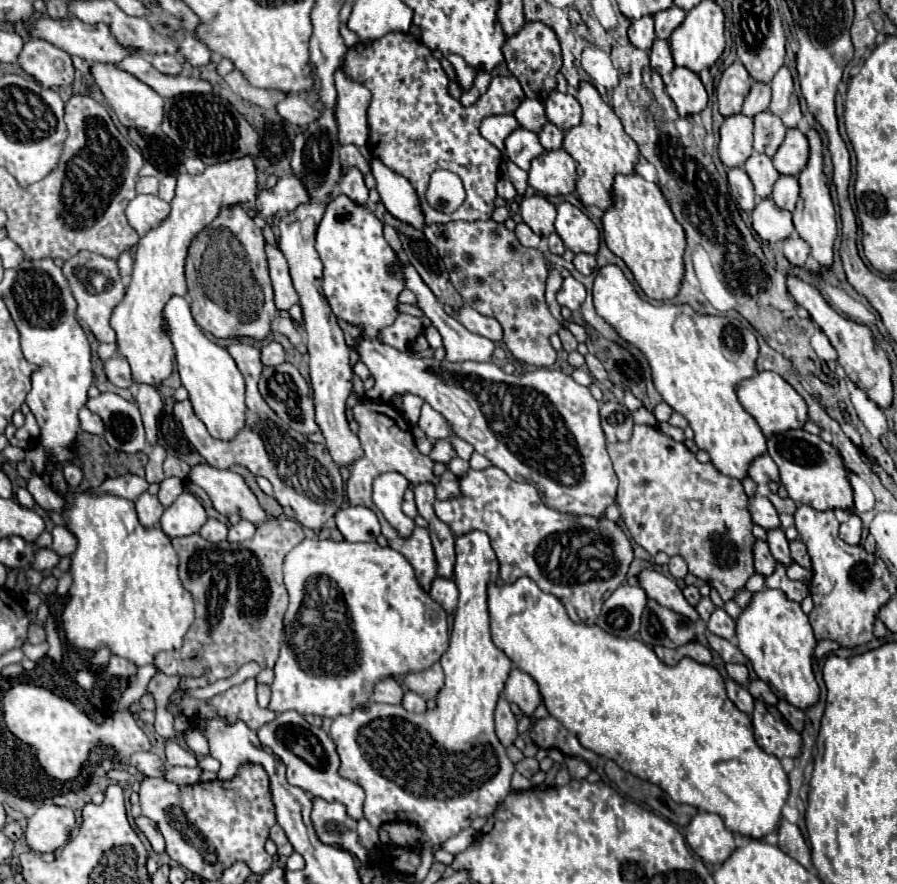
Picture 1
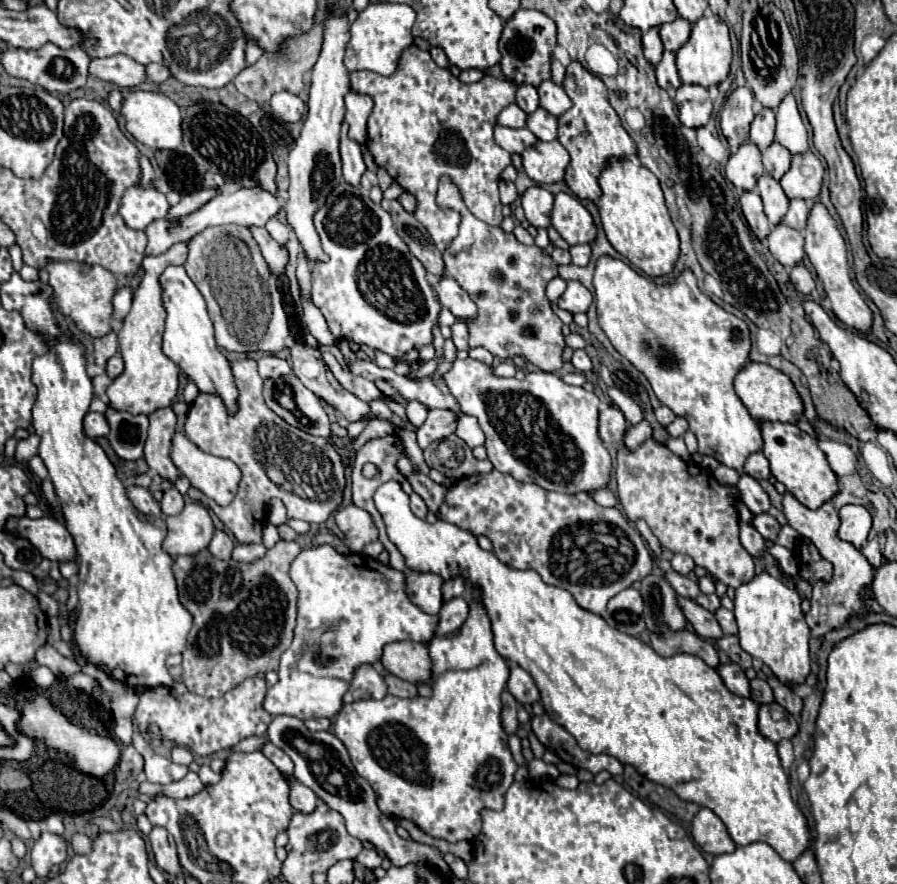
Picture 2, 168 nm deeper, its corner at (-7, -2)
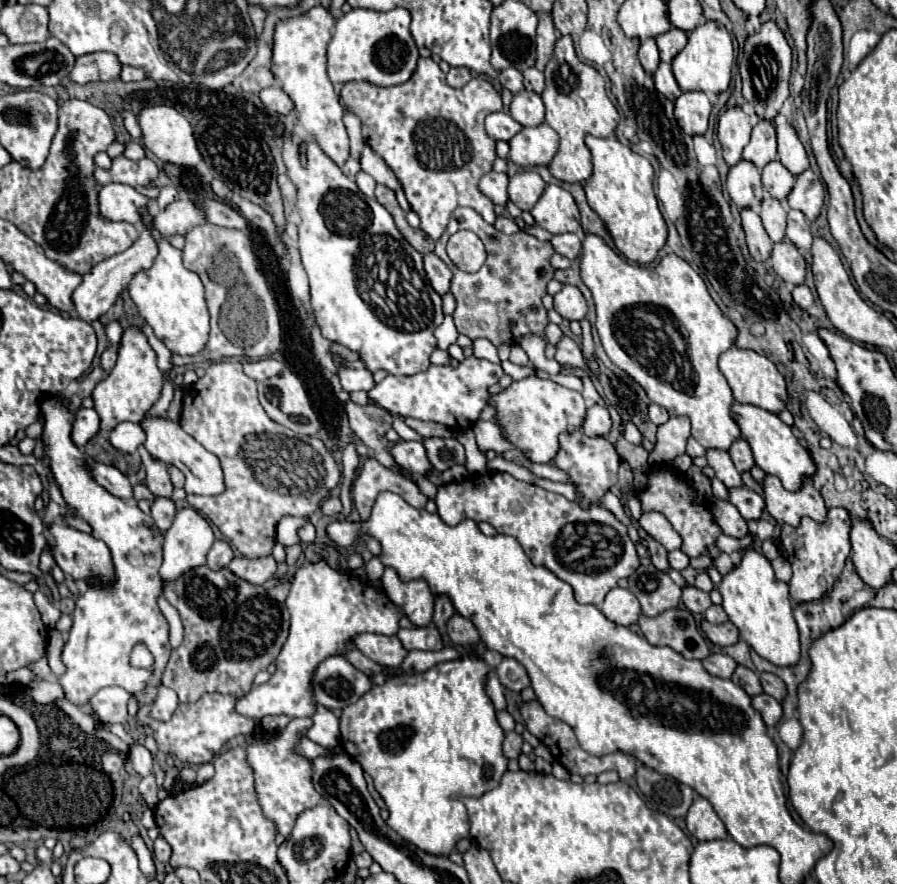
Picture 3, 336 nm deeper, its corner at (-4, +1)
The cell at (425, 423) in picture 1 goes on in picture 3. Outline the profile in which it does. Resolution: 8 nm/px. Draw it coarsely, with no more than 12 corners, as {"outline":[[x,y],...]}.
{"outline":[[417,440],[395,442],[391,454],[413,474],[431,468]]}

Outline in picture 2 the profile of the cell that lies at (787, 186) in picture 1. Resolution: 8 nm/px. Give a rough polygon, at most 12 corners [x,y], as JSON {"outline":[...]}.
{"outline":[[792,199],[784,223],[802,231],[806,227],[808,203]]}

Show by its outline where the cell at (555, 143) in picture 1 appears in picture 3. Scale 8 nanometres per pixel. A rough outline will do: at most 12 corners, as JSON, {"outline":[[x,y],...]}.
{"outline":[[535,92],[513,94],[511,116],[521,126],[541,126],[545,104]]}

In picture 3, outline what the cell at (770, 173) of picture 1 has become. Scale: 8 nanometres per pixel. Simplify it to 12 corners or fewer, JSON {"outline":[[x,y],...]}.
{"outline":[[769,194],[761,200],[761,220],[773,242],[785,236],[787,208]]}

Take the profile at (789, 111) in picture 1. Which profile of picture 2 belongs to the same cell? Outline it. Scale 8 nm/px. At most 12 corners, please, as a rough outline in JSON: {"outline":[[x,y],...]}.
{"outline":[[794,95],[776,109],[776,141],[792,155],[808,151]]}

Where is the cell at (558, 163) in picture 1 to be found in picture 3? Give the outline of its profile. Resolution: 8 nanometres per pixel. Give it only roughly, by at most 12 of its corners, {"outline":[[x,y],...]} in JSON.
{"outline":[[547,124],[509,140],[521,168],[547,166],[559,136]]}

